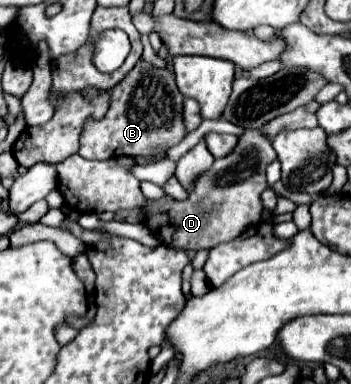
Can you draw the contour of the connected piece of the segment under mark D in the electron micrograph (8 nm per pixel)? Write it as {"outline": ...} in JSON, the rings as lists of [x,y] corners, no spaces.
{"outline":[[[243,128],[243,134],[239,136],[233,152],[229,152],[225,158],[215,160],[211,170],[201,174],[187,200],[177,202],[169,196],[157,202],[149,200],[141,220],[165,246],[203,250],[213,248],[221,242],[229,242],[249,226],[259,224],[261,192],[267,188],[265,168],[273,160],[277,160],[277,152],[273,152],[269,136],[265,136],[257,128]]]}

